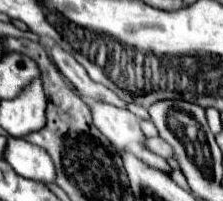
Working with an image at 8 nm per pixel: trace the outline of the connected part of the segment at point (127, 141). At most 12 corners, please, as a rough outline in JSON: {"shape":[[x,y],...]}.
{"shape":[[90,103],[94,125],[114,147],[150,167],[170,171],[142,145],[138,117],[128,109]]}

